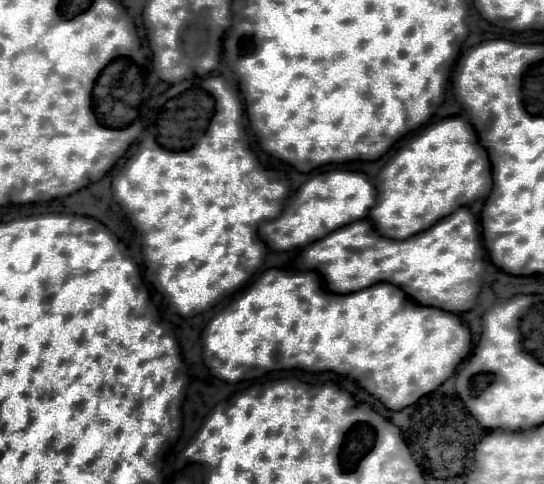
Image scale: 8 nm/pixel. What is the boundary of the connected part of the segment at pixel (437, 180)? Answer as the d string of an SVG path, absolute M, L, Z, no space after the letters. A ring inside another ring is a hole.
M461 115L440 120L403 137L396 154L390 157L376 177L369 178L376 178L371 181L377 189L377 203L371 209L369 221L383 237L389 239L407 239L419 231L425 231L459 207L471 205L477 199L485 199L493 189L489 153L485 147L481 147L473 125Z

